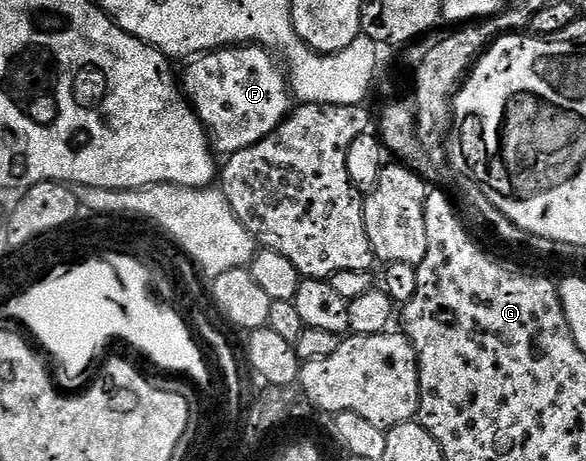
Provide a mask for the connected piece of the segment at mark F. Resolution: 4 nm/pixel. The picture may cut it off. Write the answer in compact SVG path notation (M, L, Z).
M238 45L223 47L194 58L185 71L183 94L189 100L193 112L201 118L201 124L209 132L210 144L218 156L228 157L247 149L263 137L267 137L287 118L295 106L295 100L287 78L287 71L275 60L274 52L260 45Z

